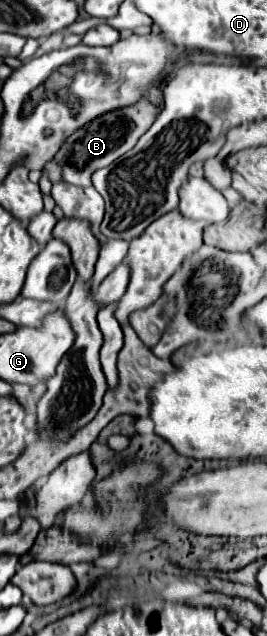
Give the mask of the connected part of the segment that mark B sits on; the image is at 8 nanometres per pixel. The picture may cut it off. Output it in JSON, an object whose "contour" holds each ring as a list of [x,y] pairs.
{"contour":[[[142,99],[130,109],[116,109],[112,113],[106,113],[104,117],[98,117],[96,121],[90,121],[88,125],[84,125],[84,129],[78,129],[72,137],[68,137],[64,147],[54,157],[62,167],[64,181],[78,185],[78,187],[90,187],[92,173],[96,169],[108,167],[118,157],[122,157],[126,151],[130,151],[138,143],[140,135],[148,131],[148,125],[152,125],[158,113],[160,111],[148,99]]]}

